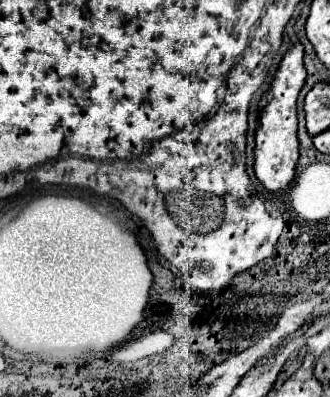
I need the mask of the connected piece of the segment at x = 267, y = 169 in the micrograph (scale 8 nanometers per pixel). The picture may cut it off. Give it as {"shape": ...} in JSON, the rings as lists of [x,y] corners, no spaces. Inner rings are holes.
{"shape":[[[297,42],[285,52],[285,56],[271,80],[271,88],[267,92],[267,106],[261,110],[259,126],[255,132],[255,174],[257,174],[259,182],[271,192],[291,186],[291,182],[295,178],[295,162],[299,158],[297,96],[299,96],[303,84],[305,84],[303,44]]]}

